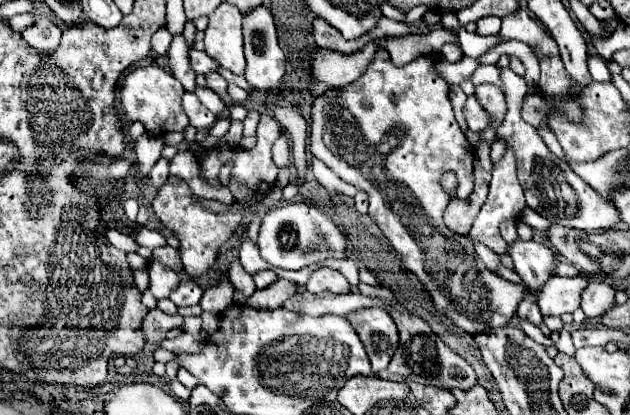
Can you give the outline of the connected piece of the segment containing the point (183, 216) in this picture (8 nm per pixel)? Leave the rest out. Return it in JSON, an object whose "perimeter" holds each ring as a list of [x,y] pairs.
{"perimeter":[[[176,175],[168,177],[168,181],[158,189],[158,193],[152,201],[152,211],[162,221],[162,225],[180,239],[182,265],[186,267],[186,271],[190,271],[190,277],[204,275],[214,265],[218,249],[224,245],[226,239],[232,237],[232,233],[244,219],[244,207],[240,207],[240,205],[234,205],[230,211],[224,211],[224,213],[214,213],[214,211],[202,207],[198,197],[186,185],[186,181]]]}

